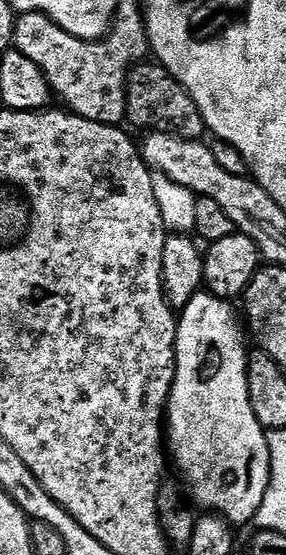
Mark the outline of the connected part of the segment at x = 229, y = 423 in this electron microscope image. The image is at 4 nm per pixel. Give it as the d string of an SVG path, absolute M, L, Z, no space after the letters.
M201 292L179 315L176 379L166 411L166 446L171 461L173 458L184 473L191 497L204 505L205 511L219 514L239 528L251 523L262 508L262 496L270 484L270 448L264 425L254 416L250 402L250 346L244 343L246 330L232 306L229 299Z

